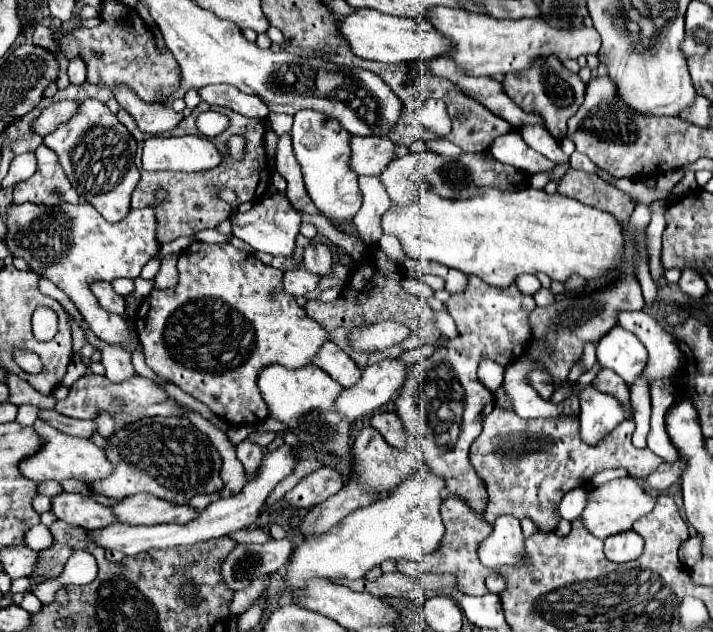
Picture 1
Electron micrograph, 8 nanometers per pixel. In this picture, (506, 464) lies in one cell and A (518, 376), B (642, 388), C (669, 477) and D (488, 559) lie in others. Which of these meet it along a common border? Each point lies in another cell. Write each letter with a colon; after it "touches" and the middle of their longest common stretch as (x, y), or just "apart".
A: touches (543, 418)
B: touches (632, 435)
C: touches (653, 470)
D: touches (505, 514)

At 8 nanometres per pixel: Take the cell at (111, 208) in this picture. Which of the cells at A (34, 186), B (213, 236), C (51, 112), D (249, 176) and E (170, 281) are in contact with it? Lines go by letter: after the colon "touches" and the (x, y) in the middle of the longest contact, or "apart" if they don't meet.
A: touches (63, 170)
B: apart
C: touches (65, 122)
D: touches (139, 174)
E: apart

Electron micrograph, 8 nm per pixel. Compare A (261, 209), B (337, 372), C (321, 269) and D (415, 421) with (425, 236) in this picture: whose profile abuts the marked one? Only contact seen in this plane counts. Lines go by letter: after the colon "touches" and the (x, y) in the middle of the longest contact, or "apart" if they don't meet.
A: apart
B: apart
C: apart
D: touches (488, 282)

